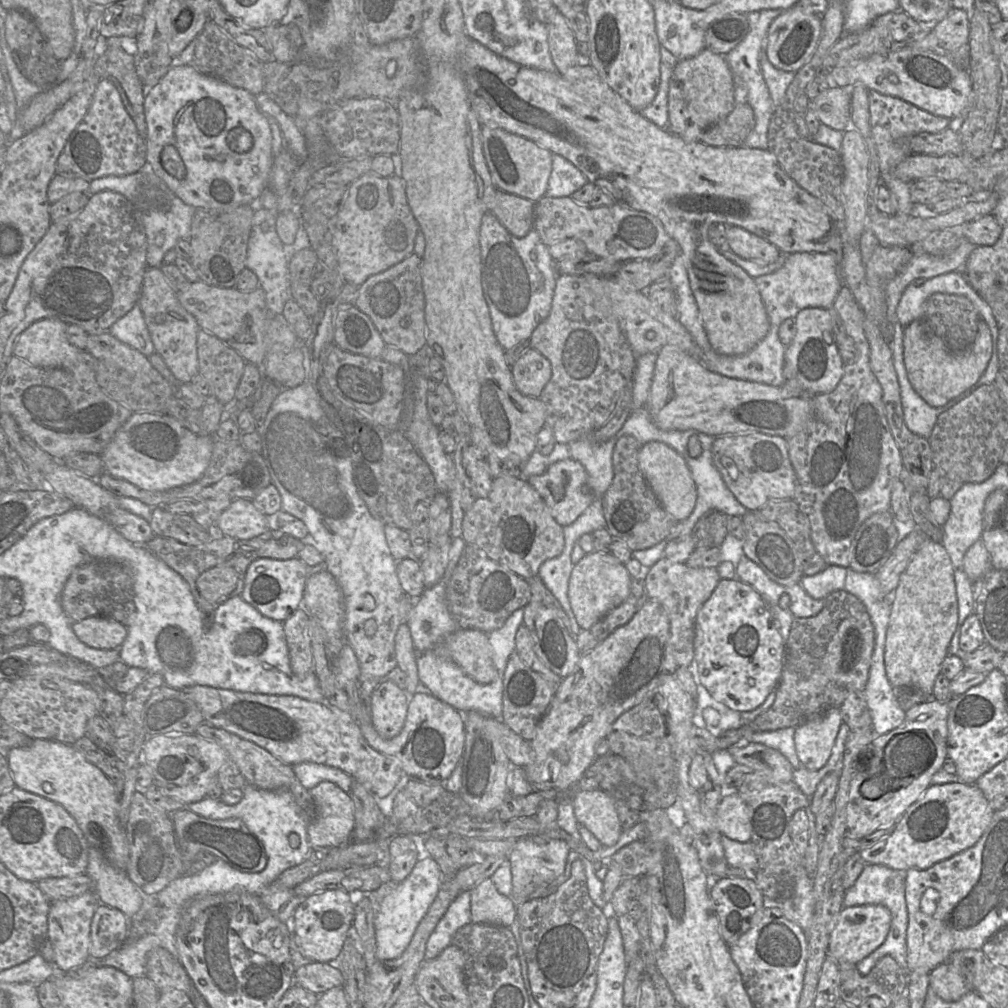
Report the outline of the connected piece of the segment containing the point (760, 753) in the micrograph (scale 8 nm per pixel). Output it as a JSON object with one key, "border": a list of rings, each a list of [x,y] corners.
{"border":[[[749,743],[745,748],[728,749],[736,765],[742,765],[758,772],[773,784],[787,783],[793,780],[794,768],[779,751],[762,744]]]}

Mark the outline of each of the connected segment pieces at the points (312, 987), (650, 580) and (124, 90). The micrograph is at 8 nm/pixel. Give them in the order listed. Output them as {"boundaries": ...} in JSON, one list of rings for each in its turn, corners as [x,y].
{"boundaries":[[[[305,961],[294,975],[294,984],[321,995],[334,987],[343,987],[343,976],[336,967],[337,961],[319,963]]],[[[662,557],[650,567],[644,578],[648,599],[658,602],[664,609],[670,625],[670,641],[678,667],[694,669],[695,621],[701,606],[709,599],[720,580],[717,568],[691,568],[686,563],[674,563]]],[[[119,37],[107,39],[106,51],[97,57],[95,70],[100,80],[108,78],[115,84],[123,105],[133,119],[139,135],[145,139],[145,87],[137,75],[134,55],[127,53],[122,48],[122,40]]]]}

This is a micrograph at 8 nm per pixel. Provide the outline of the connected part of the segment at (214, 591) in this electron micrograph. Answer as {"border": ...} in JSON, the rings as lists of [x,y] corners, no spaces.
{"border":[[[215,566],[204,571],[196,581],[204,599],[216,602],[233,592],[237,586],[238,573],[230,566]]]}

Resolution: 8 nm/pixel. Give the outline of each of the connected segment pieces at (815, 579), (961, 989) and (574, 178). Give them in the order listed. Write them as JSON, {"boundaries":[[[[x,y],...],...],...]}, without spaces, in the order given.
{"boundaries":[[[[828,565],[813,576],[802,576],[799,585],[814,599],[825,599],[829,594],[844,590],[847,568]]],[[[943,962],[929,972],[929,987],[944,1001],[957,1001],[972,991],[970,984],[953,965]]],[[[558,154],[552,155],[552,170],[545,195],[569,197],[588,182],[584,174],[570,161]]]]}

